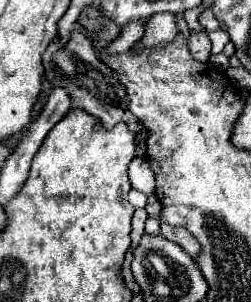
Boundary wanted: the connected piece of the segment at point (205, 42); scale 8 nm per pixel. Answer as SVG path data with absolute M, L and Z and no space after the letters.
M192 34L188 40L188 48L194 60L198 62L208 62L210 56L210 40L206 34Z

